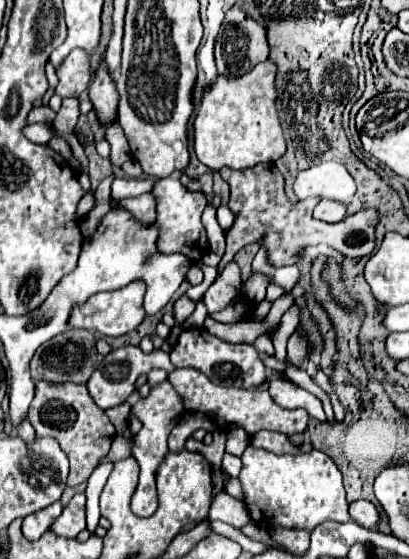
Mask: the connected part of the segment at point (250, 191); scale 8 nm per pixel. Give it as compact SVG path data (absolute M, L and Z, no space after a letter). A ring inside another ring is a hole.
M257 164L247 170L229 170L221 168L223 180L231 186L231 200L229 210L235 214L235 224L227 232L227 250L217 266L219 272L233 260L233 256L247 244L261 244L267 250L267 262L275 268L295 264L297 254L307 244L327 244L341 252L345 258L359 258L365 254L371 254L375 246L375 224L377 224L377 212L373 210L361 210L359 212L359 224L349 224L349 234L345 234L343 224L327 224L321 220L315 220L311 216L313 206L316 206L320 198L309 197L303 202L289 202L289 198L283 192L283 176L277 170L275 164Z

